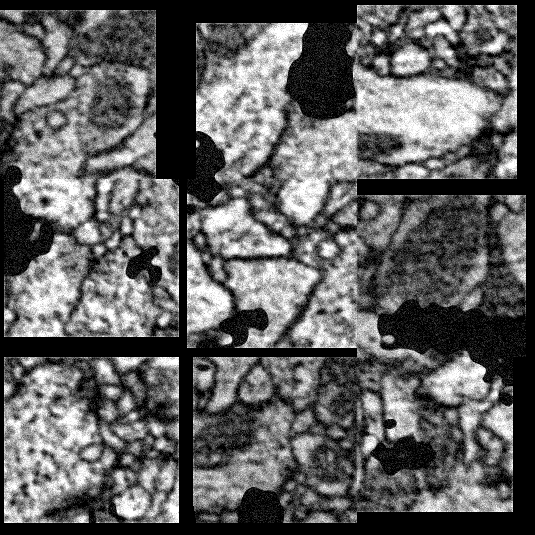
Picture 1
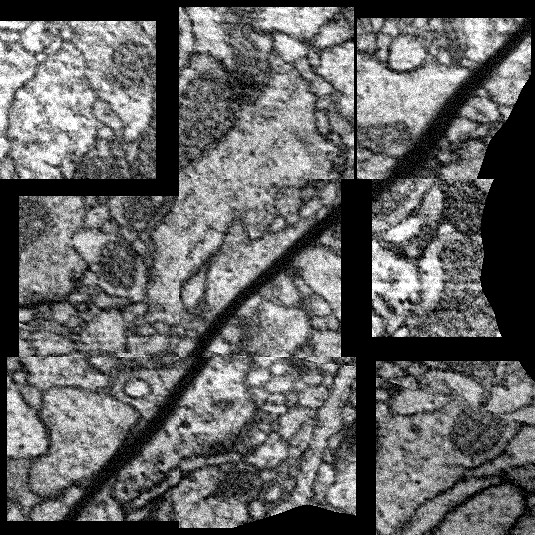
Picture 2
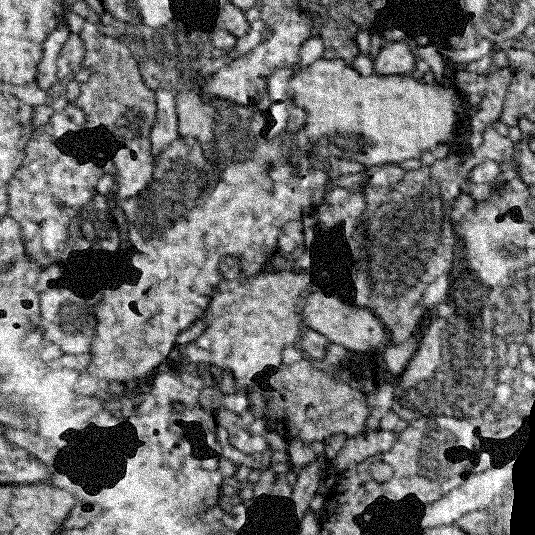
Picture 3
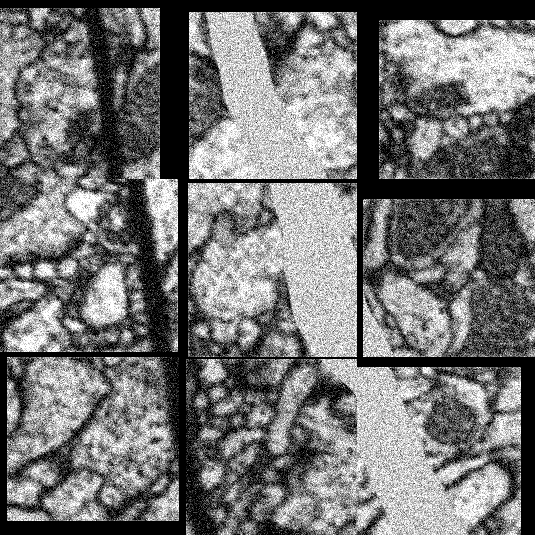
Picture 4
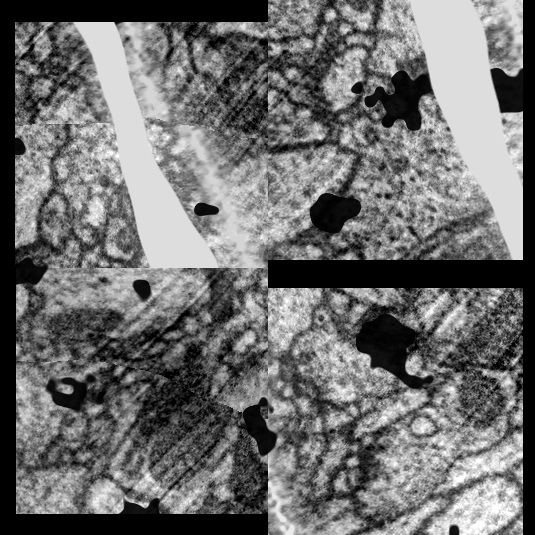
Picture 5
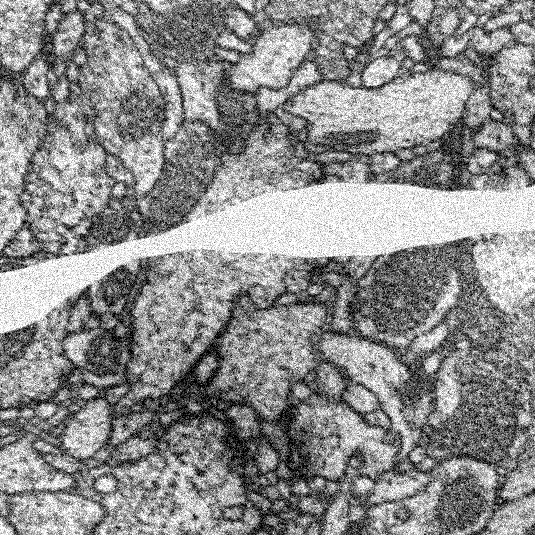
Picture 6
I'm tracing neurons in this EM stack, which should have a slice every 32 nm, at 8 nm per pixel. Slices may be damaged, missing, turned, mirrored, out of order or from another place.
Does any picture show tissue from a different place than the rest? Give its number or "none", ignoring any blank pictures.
none

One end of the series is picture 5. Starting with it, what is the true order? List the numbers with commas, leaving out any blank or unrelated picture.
5, 3, 1, 6, 2, 4

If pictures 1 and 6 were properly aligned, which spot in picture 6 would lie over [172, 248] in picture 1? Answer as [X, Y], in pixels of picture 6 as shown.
[122, 108]

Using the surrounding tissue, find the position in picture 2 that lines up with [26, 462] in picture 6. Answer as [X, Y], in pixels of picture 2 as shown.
[59, 357]

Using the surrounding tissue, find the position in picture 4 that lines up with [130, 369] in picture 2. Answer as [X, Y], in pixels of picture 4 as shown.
[103, 346]

